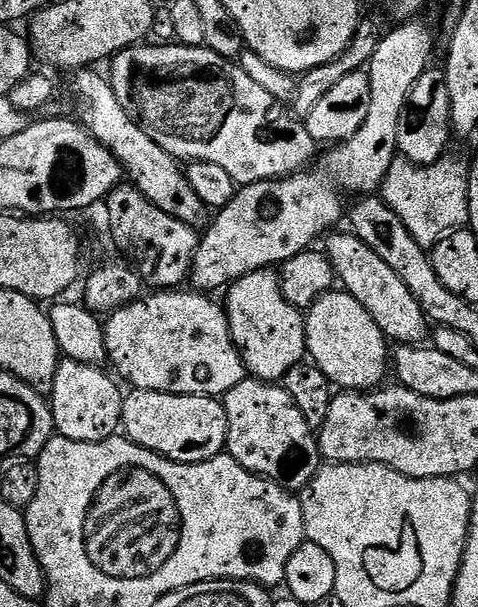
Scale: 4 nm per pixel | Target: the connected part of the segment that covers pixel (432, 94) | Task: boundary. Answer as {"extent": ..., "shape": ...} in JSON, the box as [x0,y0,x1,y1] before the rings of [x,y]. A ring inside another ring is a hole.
{"extent":[396,69,453,167],"shape":[[[429,69],[418,77],[414,89],[410,89],[410,97],[402,109],[402,117],[398,117],[398,141],[396,150],[403,158],[420,167],[437,163],[445,158],[448,138],[453,138],[452,114],[450,113],[450,89],[446,85],[443,70]]]}

